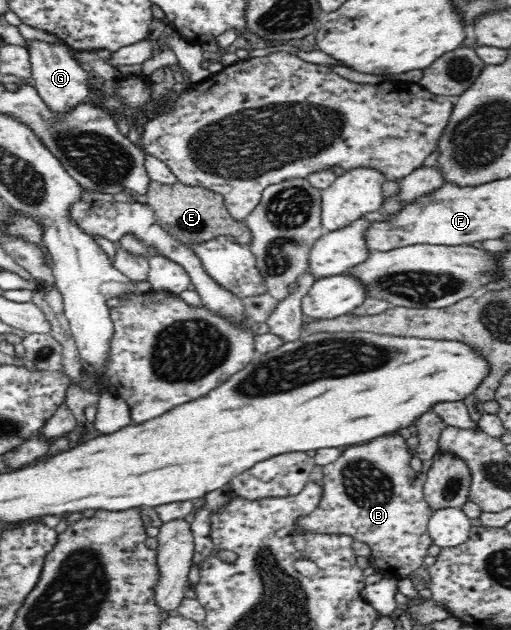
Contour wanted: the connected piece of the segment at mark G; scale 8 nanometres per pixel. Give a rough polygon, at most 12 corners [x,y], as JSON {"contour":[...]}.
{"contour":[[29,40],[32,82],[52,114],[86,101],[86,68],[64,43]]}

